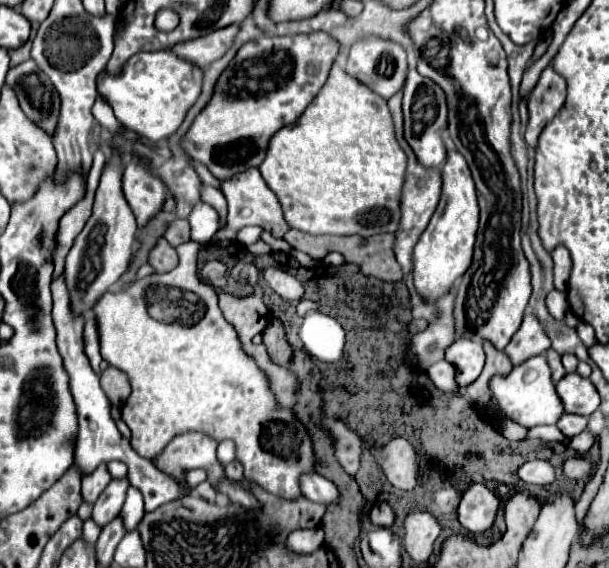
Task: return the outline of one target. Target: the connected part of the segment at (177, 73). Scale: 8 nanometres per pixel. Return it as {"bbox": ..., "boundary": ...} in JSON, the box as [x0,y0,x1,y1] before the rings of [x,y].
{"bbox":[96,50,202,142],"boundary":[[[168,50],[134,54],[126,66],[122,66],[122,74],[112,76],[104,72],[96,78],[96,90],[114,110],[116,120],[124,128],[148,138],[150,142],[164,142],[176,132],[186,116],[186,110],[200,96],[200,84],[202,70]]]}

